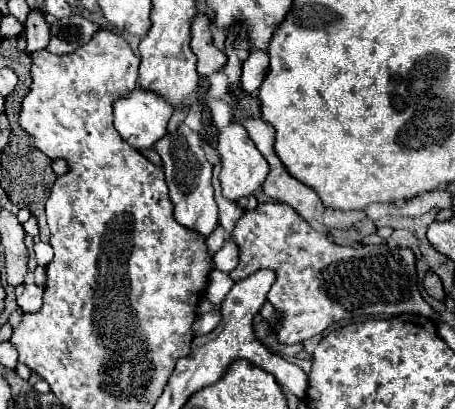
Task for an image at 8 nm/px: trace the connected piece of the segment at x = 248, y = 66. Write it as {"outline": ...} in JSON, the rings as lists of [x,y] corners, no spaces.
{"outline":[[[251,48],[249,58],[243,62],[243,74],[241,74],[241,86],[245,92],[255,94],[269,70],[269,54],[259,48]]]}

